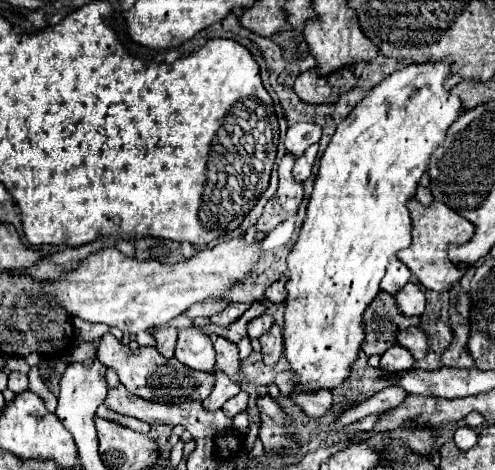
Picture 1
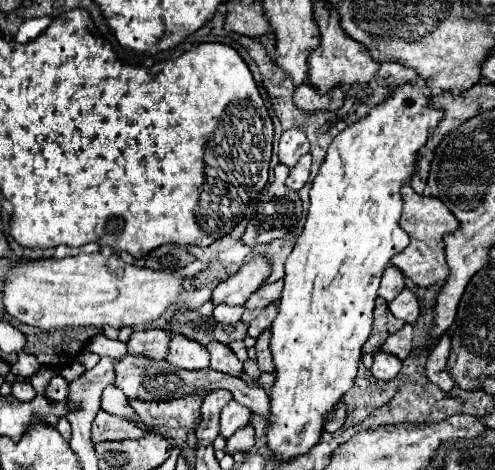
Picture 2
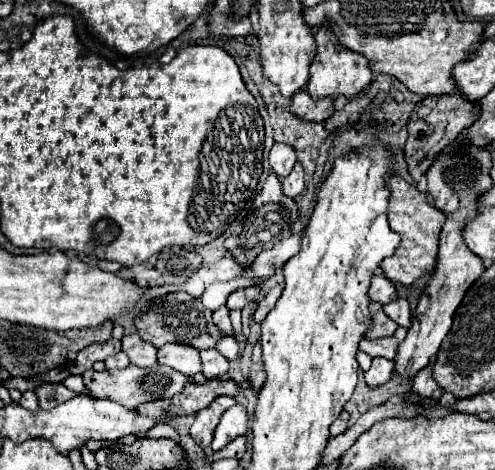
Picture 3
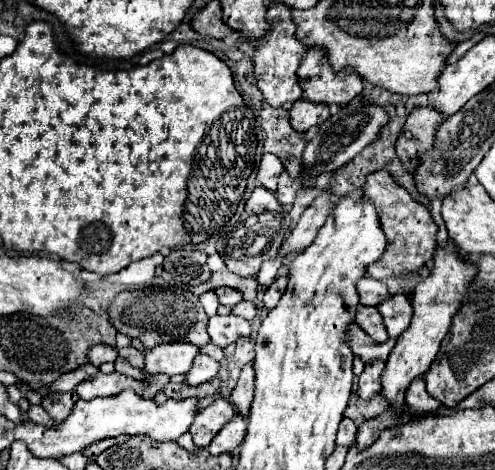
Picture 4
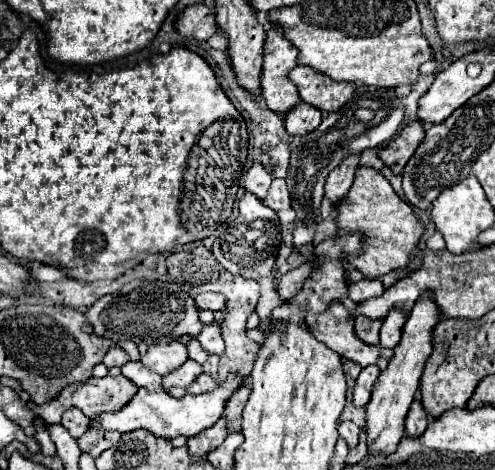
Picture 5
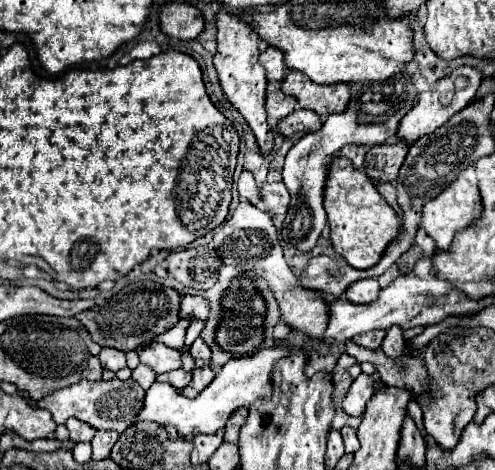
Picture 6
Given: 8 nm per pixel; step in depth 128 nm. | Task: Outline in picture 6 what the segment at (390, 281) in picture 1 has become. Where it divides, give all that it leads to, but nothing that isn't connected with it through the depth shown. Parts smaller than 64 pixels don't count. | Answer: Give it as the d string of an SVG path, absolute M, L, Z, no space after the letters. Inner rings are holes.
M370 278L370 280L360 280L360 282L350 284L350 288L346 290L346 298L354 304L368 304L368 302L376 300L378 292L380 292L378 280Z

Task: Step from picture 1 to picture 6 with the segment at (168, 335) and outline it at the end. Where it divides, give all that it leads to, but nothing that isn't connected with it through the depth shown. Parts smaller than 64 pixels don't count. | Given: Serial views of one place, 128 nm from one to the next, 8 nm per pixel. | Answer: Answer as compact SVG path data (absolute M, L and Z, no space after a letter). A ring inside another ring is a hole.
M102 348L98 358L100 358L102 368L108 368L112 372L118 372L118 370L126 368L126 354L124 352L116 352L114 348Z

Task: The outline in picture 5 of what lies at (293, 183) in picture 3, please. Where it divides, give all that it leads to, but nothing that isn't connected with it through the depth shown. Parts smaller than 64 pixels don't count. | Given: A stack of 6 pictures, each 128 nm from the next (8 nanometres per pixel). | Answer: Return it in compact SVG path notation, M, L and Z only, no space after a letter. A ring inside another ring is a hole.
M274 178L270 188L268 188L268 194L264 198L264 204L272 210L288 210L290 208L290 194L288 194L288 188L286 188L286 180L282 178Z

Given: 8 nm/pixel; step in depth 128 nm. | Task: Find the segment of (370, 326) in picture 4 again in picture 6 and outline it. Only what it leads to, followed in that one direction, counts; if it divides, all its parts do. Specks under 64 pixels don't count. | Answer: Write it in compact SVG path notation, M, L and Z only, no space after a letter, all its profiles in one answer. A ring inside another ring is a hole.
M372 330L372 332L366 332L366 334L358 334L352 338L354 344L362 346L362 348L370 348L370 350L378 350L382 340L384 340L386 332L384 330Z

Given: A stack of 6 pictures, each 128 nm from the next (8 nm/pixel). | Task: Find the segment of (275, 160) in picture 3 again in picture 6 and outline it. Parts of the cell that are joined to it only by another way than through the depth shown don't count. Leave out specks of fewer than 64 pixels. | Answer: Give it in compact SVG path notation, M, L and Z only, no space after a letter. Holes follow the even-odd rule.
M242 172L240 174L240 184L238 184L238 192L242 198L246 198L250 204L258 204L260 196L258 196L258 188L256 188L256 182L254 182L254 176L250 172Z

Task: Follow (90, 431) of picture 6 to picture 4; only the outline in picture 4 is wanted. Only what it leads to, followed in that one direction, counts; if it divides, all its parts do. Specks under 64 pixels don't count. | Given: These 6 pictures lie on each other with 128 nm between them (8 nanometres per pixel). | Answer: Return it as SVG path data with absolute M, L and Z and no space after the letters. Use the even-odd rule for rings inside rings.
M66 392L66 394L48 394L44 400L42 400L42 408L54 418L54 422L64 422L74 404L76 404L78 396L74 392Z

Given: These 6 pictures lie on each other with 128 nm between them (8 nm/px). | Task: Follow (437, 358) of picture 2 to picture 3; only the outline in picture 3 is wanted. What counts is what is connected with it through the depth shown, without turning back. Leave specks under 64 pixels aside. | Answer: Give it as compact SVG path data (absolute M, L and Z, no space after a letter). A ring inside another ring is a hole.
M428 364L424 370L420 370L414 376L414 380L412 380L412 392L418 394L420 398L440 400L440 396L444 394L444 390L440 386L436 386L436 382L432 380L432 364Z

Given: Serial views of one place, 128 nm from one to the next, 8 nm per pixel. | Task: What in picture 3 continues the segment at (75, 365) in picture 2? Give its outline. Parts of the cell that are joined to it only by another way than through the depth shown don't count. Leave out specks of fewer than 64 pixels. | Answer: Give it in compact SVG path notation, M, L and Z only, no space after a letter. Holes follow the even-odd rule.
M130 364L128 368L118 370L114 374L108 370L106 372L86 370L82 375L82 380L92 398L110 398L110 400L116 400L118 404L128 404L128 408L136 408L138 404L152 402L156 398L172 398L174 394L180 394L184 390L184 386L188 386L188 378L180 372L174 372L164 366L158 366L154 370L144 370L144 368L136 368L134 364Z

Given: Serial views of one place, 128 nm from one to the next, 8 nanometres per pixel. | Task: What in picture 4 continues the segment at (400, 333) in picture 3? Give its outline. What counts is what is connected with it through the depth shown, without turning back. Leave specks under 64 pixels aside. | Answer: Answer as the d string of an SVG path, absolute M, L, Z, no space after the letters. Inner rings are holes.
M354 322L348 326L348 336L344 340L350 344L350 350L354 352L354 356L358 356L364 364L368 364L372 360L386 362L394 348L394 340L386 340L382 344L372 342L372 338L368 338L368 334Z

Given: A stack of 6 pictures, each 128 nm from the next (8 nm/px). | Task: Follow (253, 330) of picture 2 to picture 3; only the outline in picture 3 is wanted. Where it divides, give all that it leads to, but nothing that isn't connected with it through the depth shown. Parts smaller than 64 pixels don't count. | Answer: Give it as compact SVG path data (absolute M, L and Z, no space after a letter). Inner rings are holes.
M276 284L276 286L274 286L274 288L260 300L258 310L256 310L256 314L254 314L254 320L256 320L256 322L262 322L262 320L266 318L266 314L274 308L276 300L280 298L280 294L282 294L282 284Z

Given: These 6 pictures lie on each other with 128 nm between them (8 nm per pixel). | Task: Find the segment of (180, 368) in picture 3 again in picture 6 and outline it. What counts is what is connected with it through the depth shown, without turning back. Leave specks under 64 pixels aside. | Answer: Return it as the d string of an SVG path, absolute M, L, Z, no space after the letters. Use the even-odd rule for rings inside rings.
M152 344L144 350L140 350L140 362L150 366L156 374L168 372L168 370L178 370L180 368L180 352L174 348L168 348L166 344Z

